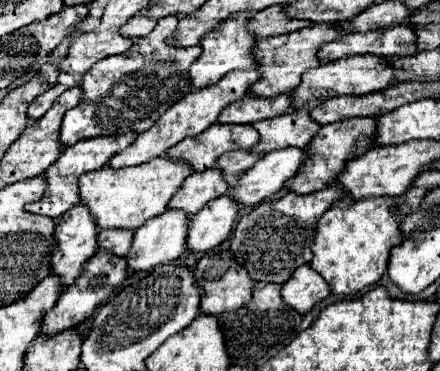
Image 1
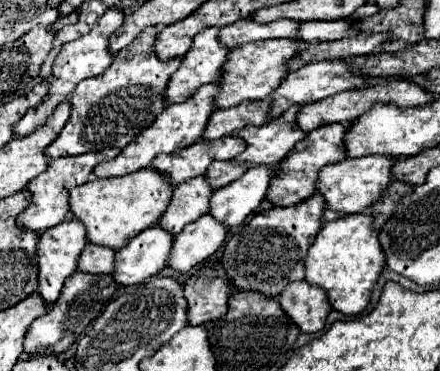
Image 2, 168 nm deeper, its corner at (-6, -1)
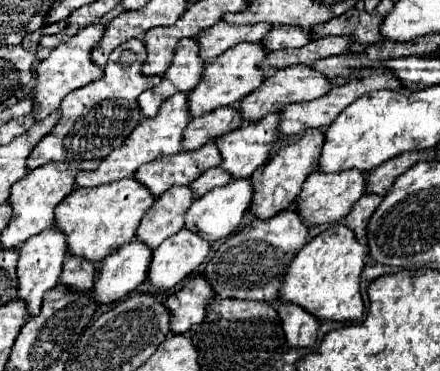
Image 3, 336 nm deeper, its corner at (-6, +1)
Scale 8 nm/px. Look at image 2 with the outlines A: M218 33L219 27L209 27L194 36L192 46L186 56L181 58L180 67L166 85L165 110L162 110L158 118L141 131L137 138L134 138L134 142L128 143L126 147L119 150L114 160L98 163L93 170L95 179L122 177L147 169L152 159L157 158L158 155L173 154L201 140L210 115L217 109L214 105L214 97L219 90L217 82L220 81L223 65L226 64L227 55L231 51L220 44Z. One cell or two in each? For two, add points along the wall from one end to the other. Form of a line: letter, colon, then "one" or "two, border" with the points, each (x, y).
A: two, border (216, 83), (206, 83), (181, 102), (167, 106)

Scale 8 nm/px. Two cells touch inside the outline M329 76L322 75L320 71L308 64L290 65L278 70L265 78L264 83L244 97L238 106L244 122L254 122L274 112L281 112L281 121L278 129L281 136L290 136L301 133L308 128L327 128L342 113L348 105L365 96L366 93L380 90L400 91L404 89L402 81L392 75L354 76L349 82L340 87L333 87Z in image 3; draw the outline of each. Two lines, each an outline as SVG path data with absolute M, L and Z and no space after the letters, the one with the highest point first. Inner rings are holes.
M308 64L290 65L285 69L278 70L267 79L265 78L264 83L256 91L252 91L250 95L239 102L238 106L241 110L243 121L258 121L270 113L281 112L290 103L312 101L317 99L317 97L322 97L329 93L330 89L333 89L332 82L329 76L322 75L320 71Z
M369 75L369 76L354 76L349 79L349 82L336 86L330 89L329 93L322 97L317 97L312 101L290 103L286 105L285 109L281 110L281 121L278 129L281 130L281 136L290 136L296 133L301 133L308 128L327 128L331 123L342 113L348 105L352 102L357 101L358 98L365 96L366 93L377 92L380 90L400 91L404 89L402 81L399 81L395 76L392 75Z

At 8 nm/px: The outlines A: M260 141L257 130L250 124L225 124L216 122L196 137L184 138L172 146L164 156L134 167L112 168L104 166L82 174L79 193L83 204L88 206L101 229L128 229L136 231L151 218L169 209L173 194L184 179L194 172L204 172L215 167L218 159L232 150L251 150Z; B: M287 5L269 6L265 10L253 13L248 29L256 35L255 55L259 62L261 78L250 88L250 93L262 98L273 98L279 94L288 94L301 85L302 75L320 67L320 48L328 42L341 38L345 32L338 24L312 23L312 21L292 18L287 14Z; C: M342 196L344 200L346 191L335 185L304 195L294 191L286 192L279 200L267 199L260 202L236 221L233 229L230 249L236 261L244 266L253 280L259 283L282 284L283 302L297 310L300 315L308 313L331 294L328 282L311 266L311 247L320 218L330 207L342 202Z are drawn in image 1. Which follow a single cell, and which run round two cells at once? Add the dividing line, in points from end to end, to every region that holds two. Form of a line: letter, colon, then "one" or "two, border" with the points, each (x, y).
A: two, border (165, 155), (181, 158), (194, 171)
B: two, border (313, 24), (286, 33), (259, 39)
C: two, border (310, 263), (306, 262), (300, 265), (282, 284)

